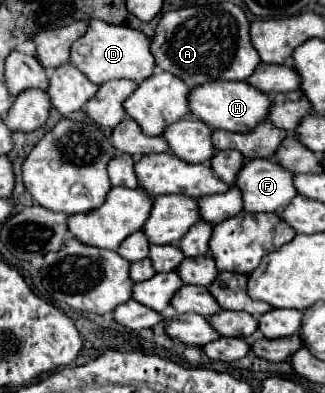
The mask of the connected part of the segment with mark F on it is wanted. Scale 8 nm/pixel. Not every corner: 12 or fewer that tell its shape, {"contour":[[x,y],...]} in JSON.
{"contour":[[274,158],[246,162],[244,210],[274,212],[298,194]]}

